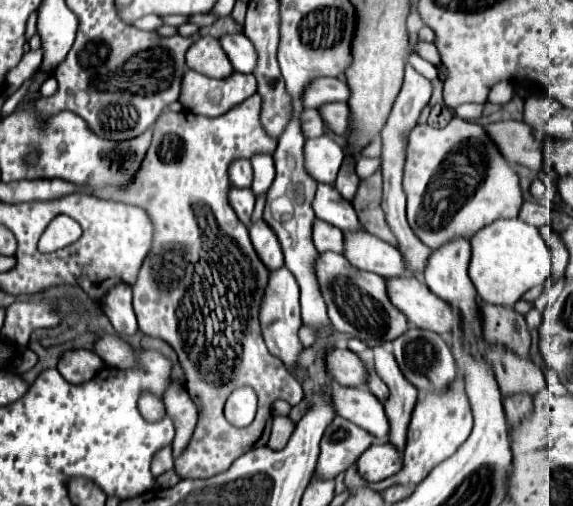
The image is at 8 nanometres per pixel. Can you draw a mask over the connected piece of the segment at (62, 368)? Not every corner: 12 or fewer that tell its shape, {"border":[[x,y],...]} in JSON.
{"border":[[83,349],[61,357],[57,371],[73,385],[89,381],[104,366]]}

